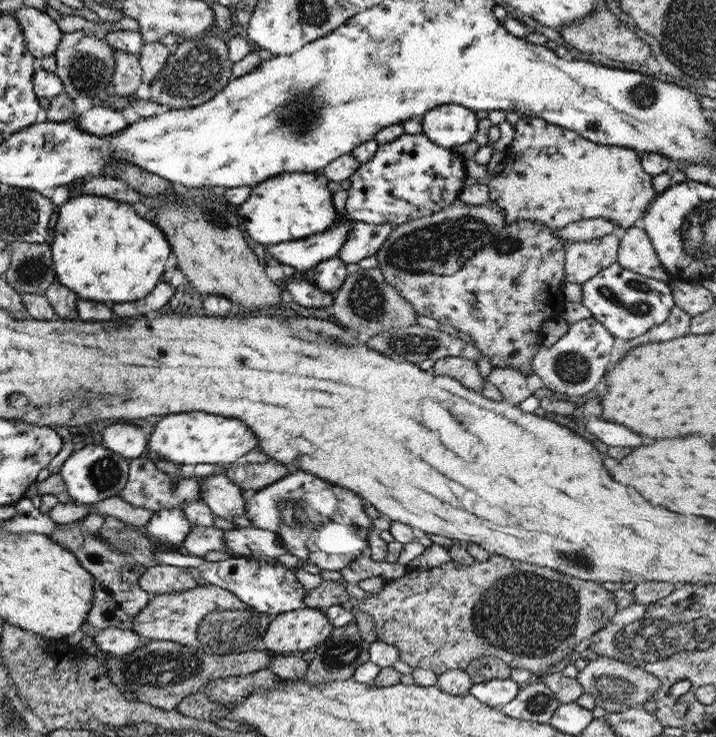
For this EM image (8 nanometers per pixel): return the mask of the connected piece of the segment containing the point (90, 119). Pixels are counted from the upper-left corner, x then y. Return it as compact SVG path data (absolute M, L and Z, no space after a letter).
M96 104L76 116L76 126L80 130L98 137L115 134L127 125L121 112Z

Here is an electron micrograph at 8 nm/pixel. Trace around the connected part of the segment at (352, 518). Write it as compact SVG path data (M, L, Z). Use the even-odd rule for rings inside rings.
M294 469L288 472L287 476L249 493L245 499L242 516L247 518L252 528L277 533L279 538L284 540L282 547L286 552L321 571L341 571L353 562L354 558L366 553L367 533L372 524L372 520L363 512L363 502L359 495Z

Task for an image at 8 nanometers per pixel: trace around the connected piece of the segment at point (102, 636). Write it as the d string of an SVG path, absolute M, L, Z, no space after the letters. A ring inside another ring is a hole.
M83 621L78 629L93 639L93 643L95 643L101 655L111 653L120 657L150 641L139 637L139 635L135 634L131 629L115 627L94 629L90 624L87 624L86 621Z

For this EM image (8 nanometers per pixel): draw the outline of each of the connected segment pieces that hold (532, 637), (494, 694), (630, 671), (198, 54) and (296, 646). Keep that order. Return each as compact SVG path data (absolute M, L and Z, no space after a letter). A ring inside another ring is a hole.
M490 554L489 558L484 562L473 562L471 566L461 566L450 560L447 563L435 566L435 568L428 569L407 569L406 573L394 580L387 582L383 588L375 592L369 593L366 599L354 599L353 606L355 609L362 610L367 613L374 622L374 629L376 634L376 641L389 644L398 650L398 660L405 662L413 669L427 668L434 673L449 669L465 670L470 660L477 658L477 656L497 656L500 658L510 669L524 668L537 678L543 676L549 666L553 666L565 657L573 657L573 646L577 645L584 638L591 637L594 632L597 632L618 610L614 601L614 593L611 593L599 585L598 582L576 579L563 575L546 567L533 566L533 564L526 564L520 561L509 560L503 556ZM591 610L601 610L602 614L598 619L591 617Z
M509 677L491 679L482 683L475 683L469 687L468 694L476 698L481 704L491 708L500 708L515 698L520 685Z
M587 656L585 667L577 673L575 679L584 692L594 698L595 706L601 707L606 713L642 708L642 704L652 697L660 685L657 678L643 669L604 656Z
M213 29L199 38L178 41L175 52L167 58L166 65L149 84L149 99L169 109L185 109L199 106L210 100L233 78L231 62L227 60L226 43Z
M303 606L272 617L262 640L272 655L300 654L325 640L331 630L333 625L321 609Z

